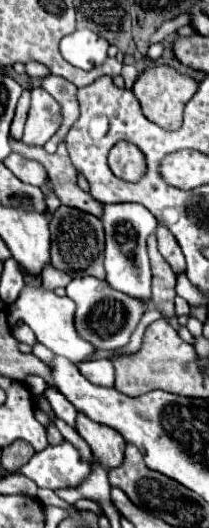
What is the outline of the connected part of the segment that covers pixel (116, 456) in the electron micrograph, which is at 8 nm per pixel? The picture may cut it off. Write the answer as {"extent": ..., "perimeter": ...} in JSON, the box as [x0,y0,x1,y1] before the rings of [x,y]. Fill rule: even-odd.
{"extent":[77,411,125,469],"perimeter":[[[81,411],[77,413],[77,431],[89,443],[95,459],[99,459],[99,463],[105,469],[121,465],[123,451],[125,451],[123,435],[119,435],[117,431],[111,431],[111,427],[103,427],[87,419],[87,415],[83,415]]]}

